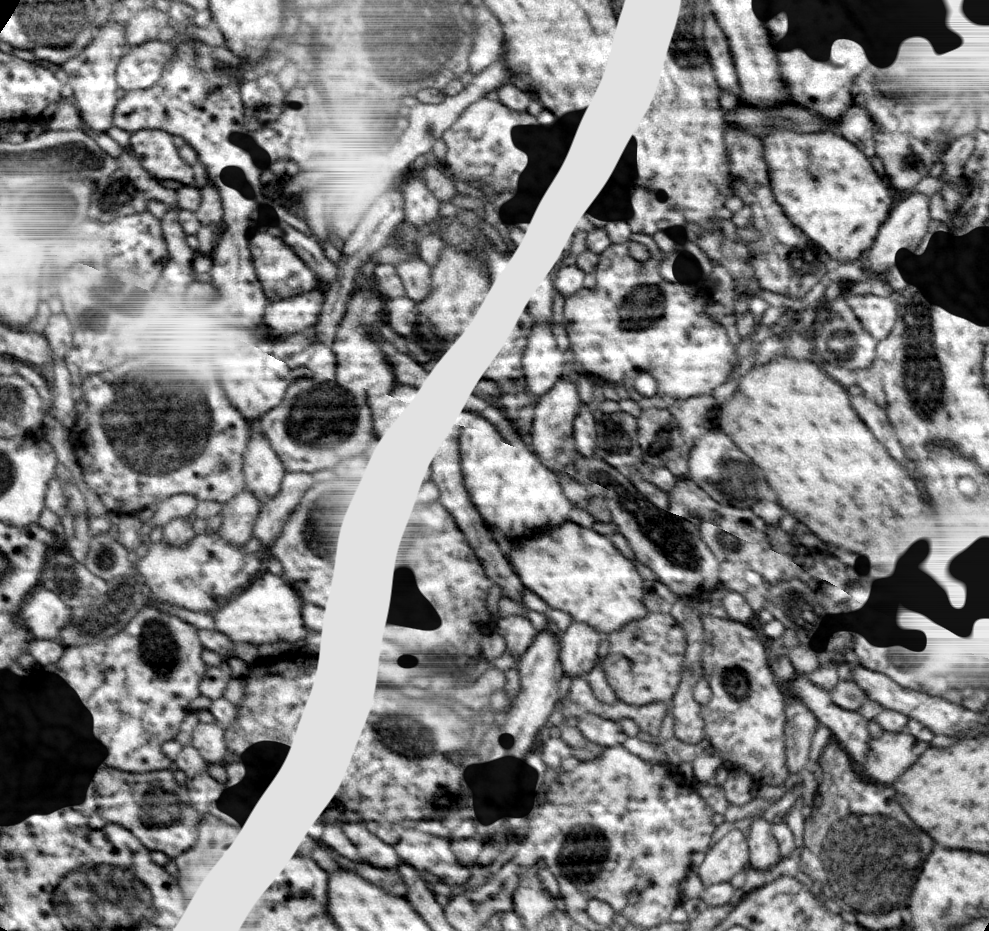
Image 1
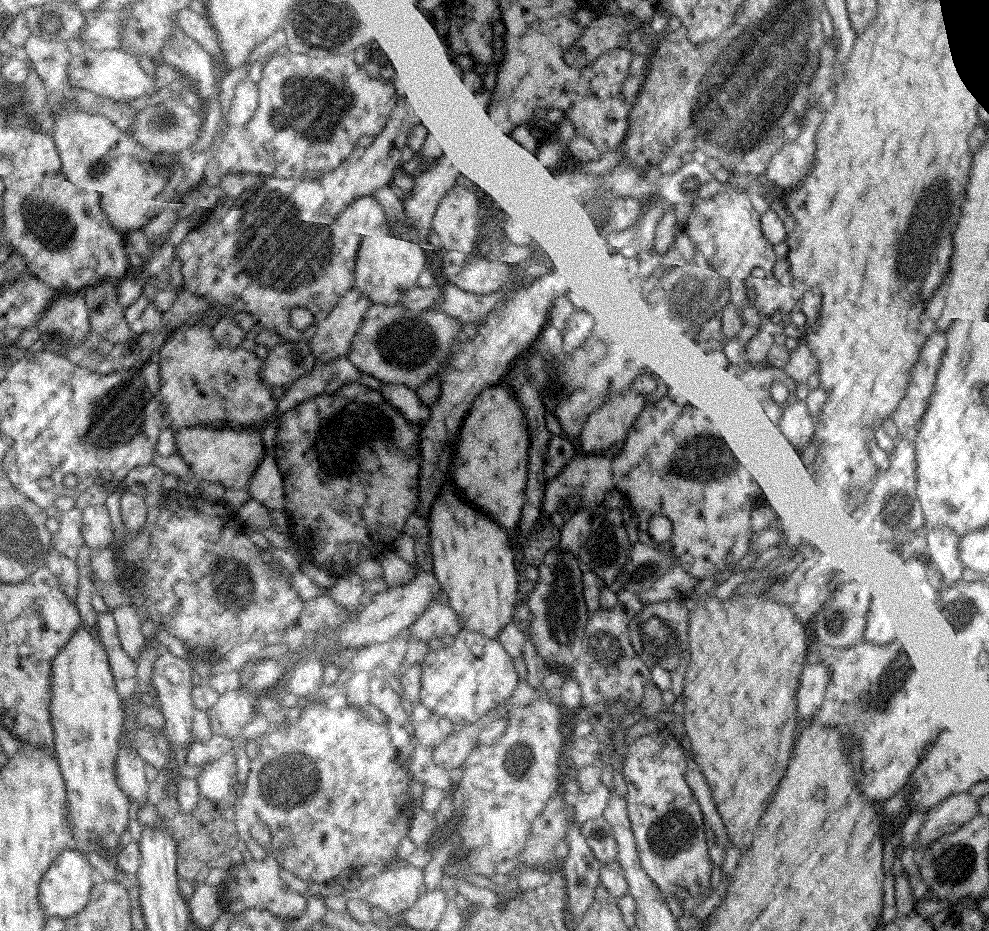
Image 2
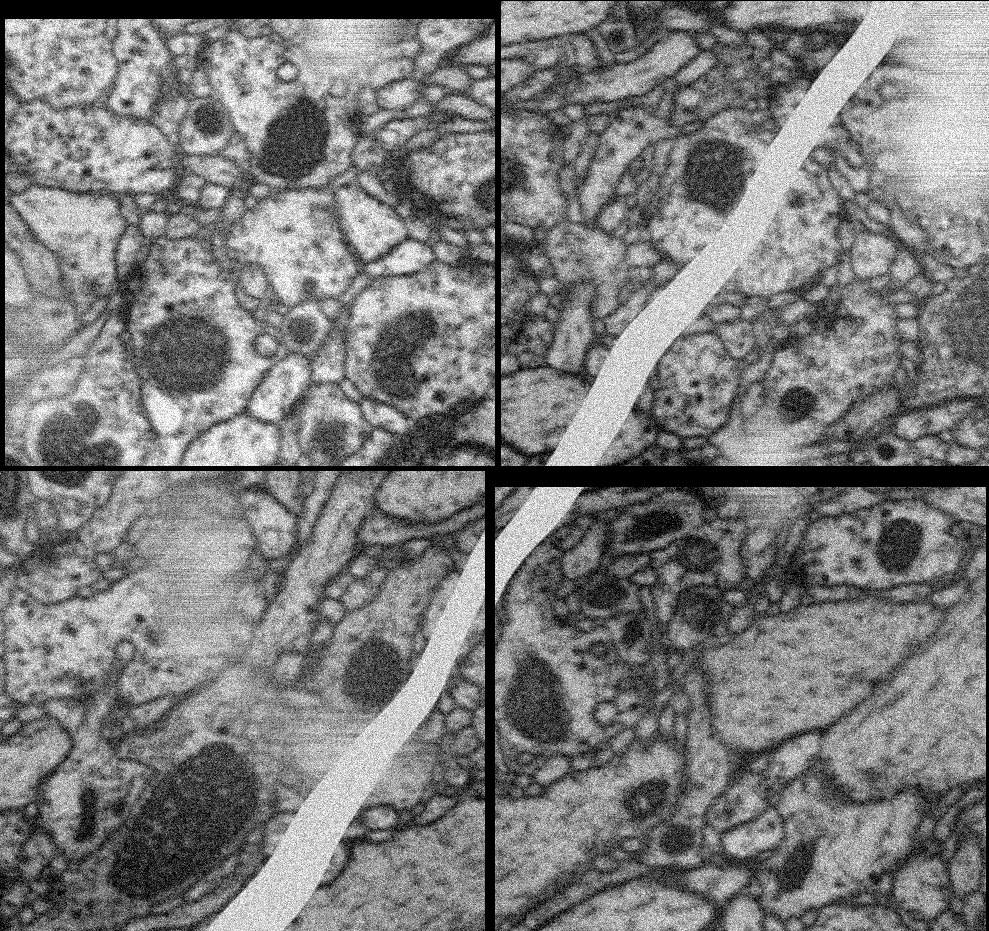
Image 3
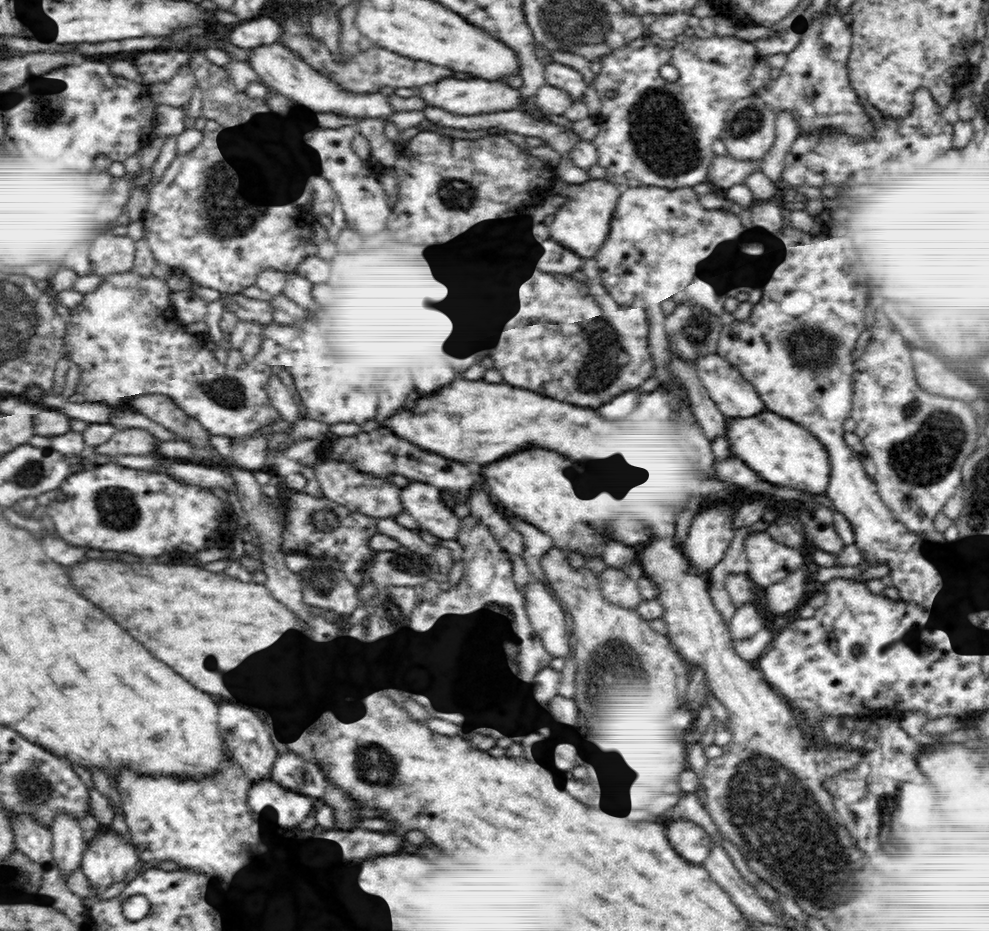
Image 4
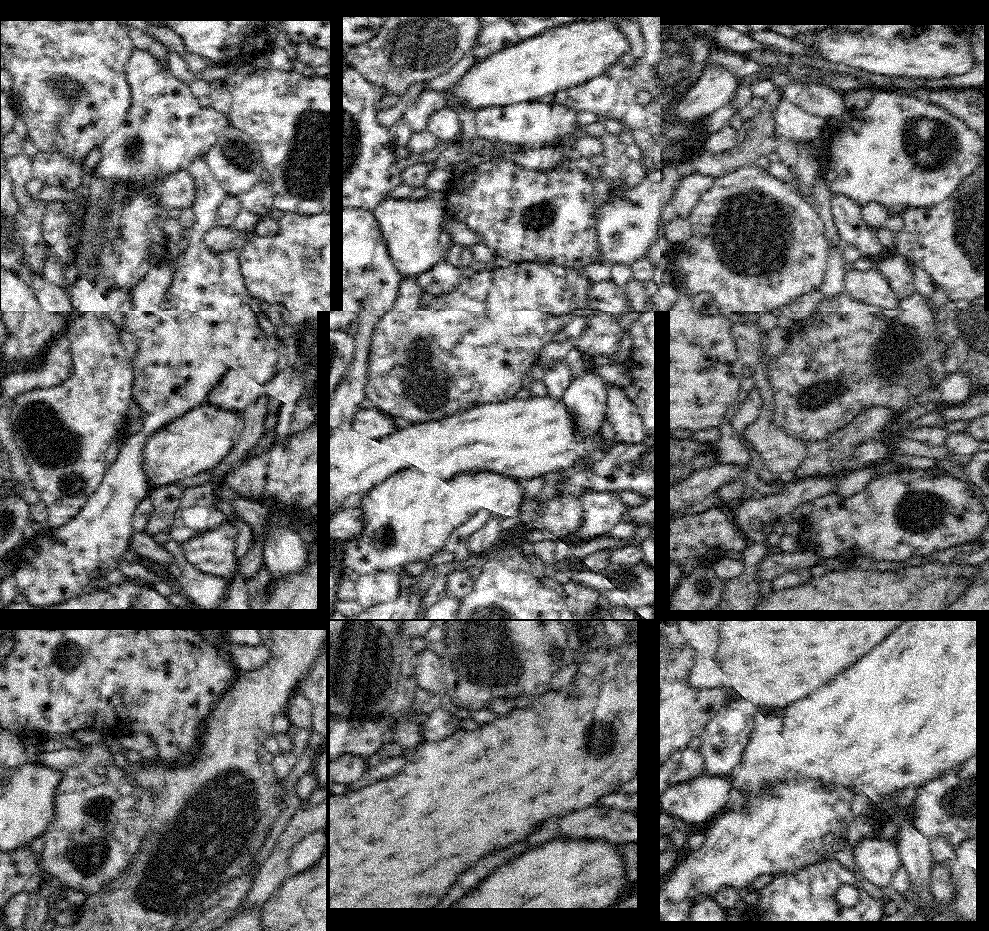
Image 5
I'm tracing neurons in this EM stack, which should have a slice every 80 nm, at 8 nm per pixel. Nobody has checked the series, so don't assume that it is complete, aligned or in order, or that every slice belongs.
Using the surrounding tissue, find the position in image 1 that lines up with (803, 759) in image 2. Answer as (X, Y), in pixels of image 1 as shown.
(926, 470)

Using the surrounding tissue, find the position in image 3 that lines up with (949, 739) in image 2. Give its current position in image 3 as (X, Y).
(899, 866)

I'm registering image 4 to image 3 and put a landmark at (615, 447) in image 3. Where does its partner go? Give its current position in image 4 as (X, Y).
(418, 430)

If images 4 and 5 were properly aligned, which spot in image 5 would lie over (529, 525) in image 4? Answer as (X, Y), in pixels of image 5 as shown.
(461, 519)

